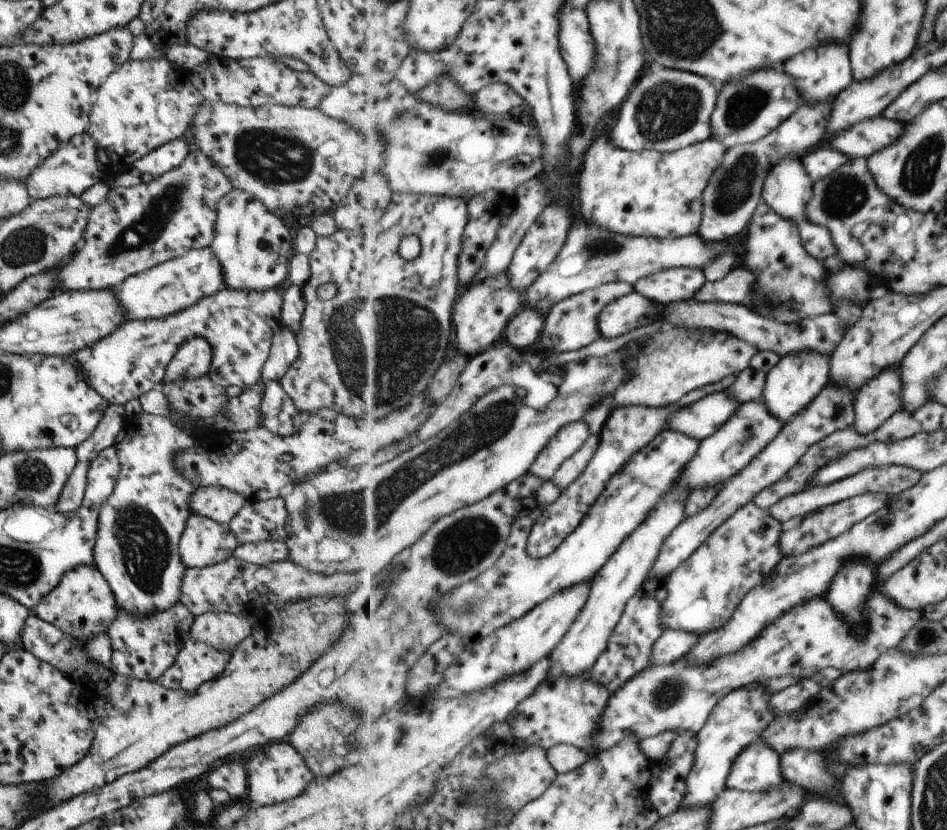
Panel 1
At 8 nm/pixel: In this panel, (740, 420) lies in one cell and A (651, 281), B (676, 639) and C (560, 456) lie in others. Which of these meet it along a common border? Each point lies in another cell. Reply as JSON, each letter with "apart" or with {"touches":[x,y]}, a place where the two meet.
{"A":"apart","B":"apart","C":"apart"}

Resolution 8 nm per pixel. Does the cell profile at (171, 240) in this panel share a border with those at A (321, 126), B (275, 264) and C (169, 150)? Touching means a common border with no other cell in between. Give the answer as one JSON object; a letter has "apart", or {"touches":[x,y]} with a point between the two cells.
{"A":{"touches":[216,167]},"B":{"touches":[212,232]},"C":{"touches":[171,167]}}

